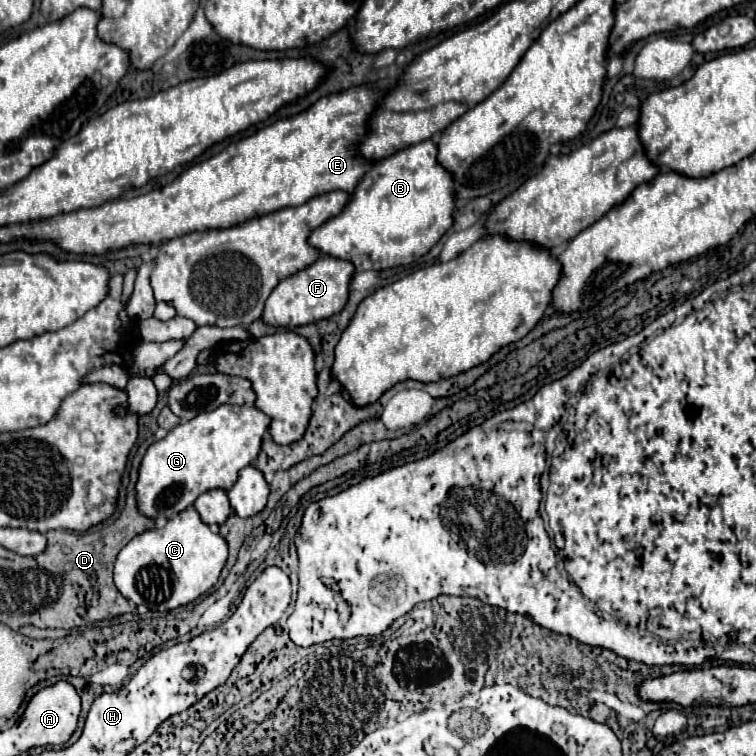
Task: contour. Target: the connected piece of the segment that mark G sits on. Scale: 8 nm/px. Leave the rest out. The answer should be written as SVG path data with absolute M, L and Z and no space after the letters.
M219 405L215 411L199 413L195 419L179 423L165 439L153 443L141 461L137 481L139 511L153 519L159 515L171 519L191 507L203 491L229 491L237 481L239 469L257 459L263 433L269 425L271 417L253 405Z

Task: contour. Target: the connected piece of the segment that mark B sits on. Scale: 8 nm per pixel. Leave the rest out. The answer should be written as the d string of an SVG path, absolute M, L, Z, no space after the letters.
M433 139L409 145L377 161L351 195L341 215L315 229L309 243L321 249L323 255L351 261L357 273L413 263L453 225L457 203L453 173L437 163L437 145Z

